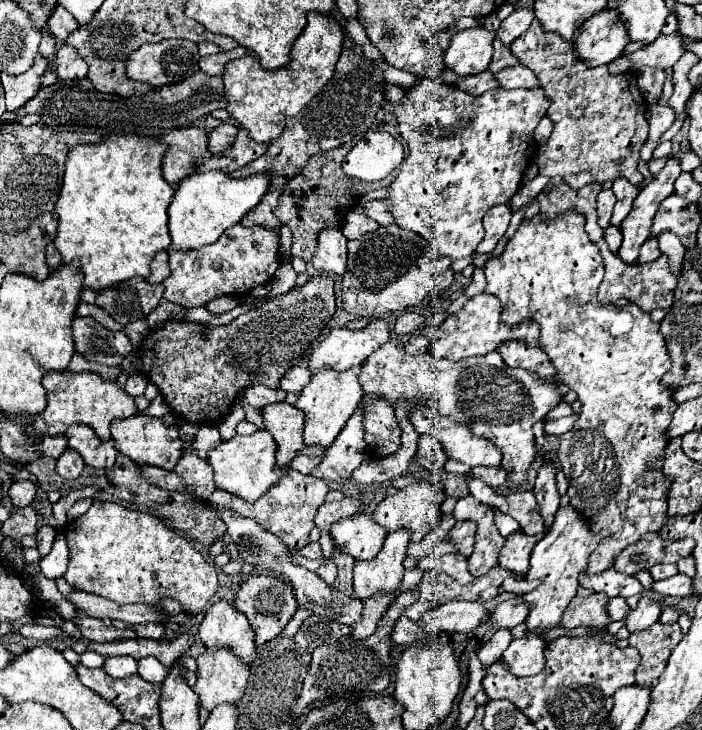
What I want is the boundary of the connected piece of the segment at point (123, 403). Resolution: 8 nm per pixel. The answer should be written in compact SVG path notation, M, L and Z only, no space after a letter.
M50 372L42 378L42 386L48 394L48 406L42 412L42 418L50 436L66 434L66 430L74 424L86 424L96 432L96 436L100 436L100 440L110 440L110 422L114 418L128 418L136 414L134 398L128 396L116 382L102 380L94 372Z

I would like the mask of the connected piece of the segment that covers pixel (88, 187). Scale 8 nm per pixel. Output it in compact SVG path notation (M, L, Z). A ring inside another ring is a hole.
M112 136L104 142L98 144L82 144L82 146L74 146L72 152L68 152L68 160L66 160L66 172L64 172L64 184L62 184L62 192L60 198L56 202L56 214L58 214L58 232L54 238L54 246L62 256L62 264L70 264L72 260L80 260L80 272L84 274L84 288L90 288L94 292L102 292L106 288L110 288L112 284L120 284L126 282L128 278L134 276L142 276L146 278L150 274L150 262L154 258L156 252L166 250L172 240L170 240L170 232L168 232L168 204L172 202L174 196L174 188L162 178L162 170L160 170L160 162L162 156L166 152L166 144L158 142L156 138L140 138L140 136Z

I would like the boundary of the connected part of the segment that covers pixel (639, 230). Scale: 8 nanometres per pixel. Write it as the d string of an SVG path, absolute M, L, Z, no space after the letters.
M672 156L666 160L666 166L656 174L636 196L630 214L622 220L622 246L618 250L618 256L626 264L634 264L638 256L640 244L650 236L652 218L656 216L662 200L674 192L674 182L680 176L680 162Z

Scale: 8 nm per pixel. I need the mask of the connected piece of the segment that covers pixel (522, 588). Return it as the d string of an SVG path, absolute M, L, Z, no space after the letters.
M510 576L510 578L506 578L506 580L504 580L502 588L504 588L506 592L512 592L512 594L518 594L518 596L520 596L520 594L530 592L532 588L536 588L536 584L528 582L528 580L520 578L520 576Z

